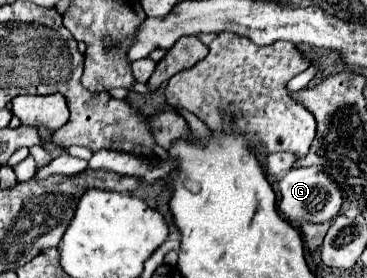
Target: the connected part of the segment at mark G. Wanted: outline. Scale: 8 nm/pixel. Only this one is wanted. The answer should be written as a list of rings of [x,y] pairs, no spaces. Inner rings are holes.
[[[318,166],[292,168],[278,182],[278,188],[280,188],[280,212],[288,222],[292,222],[296,226],[300,222],[328,222],[328,220],[336,218],[336,214],[342,206],[342,196],[336,188],[336,184]]]

